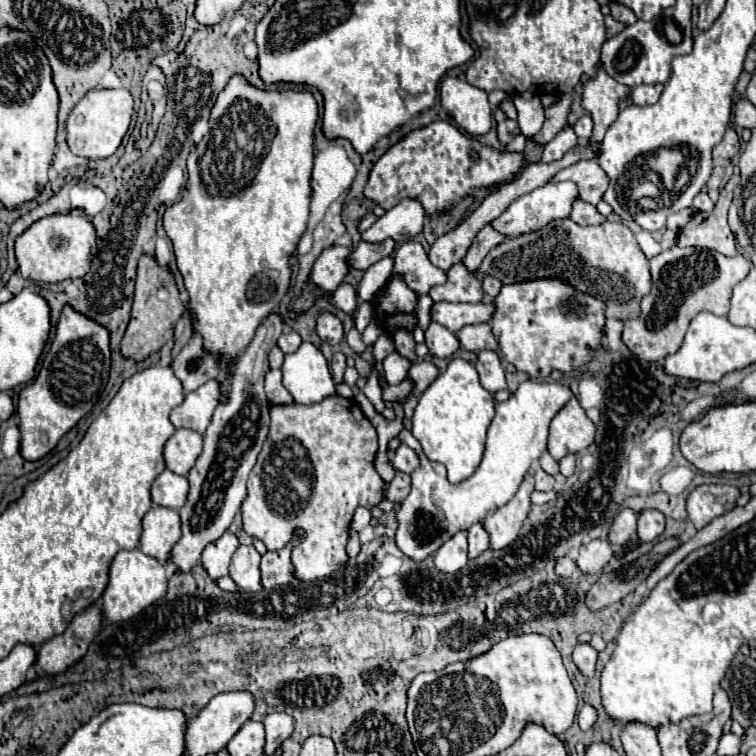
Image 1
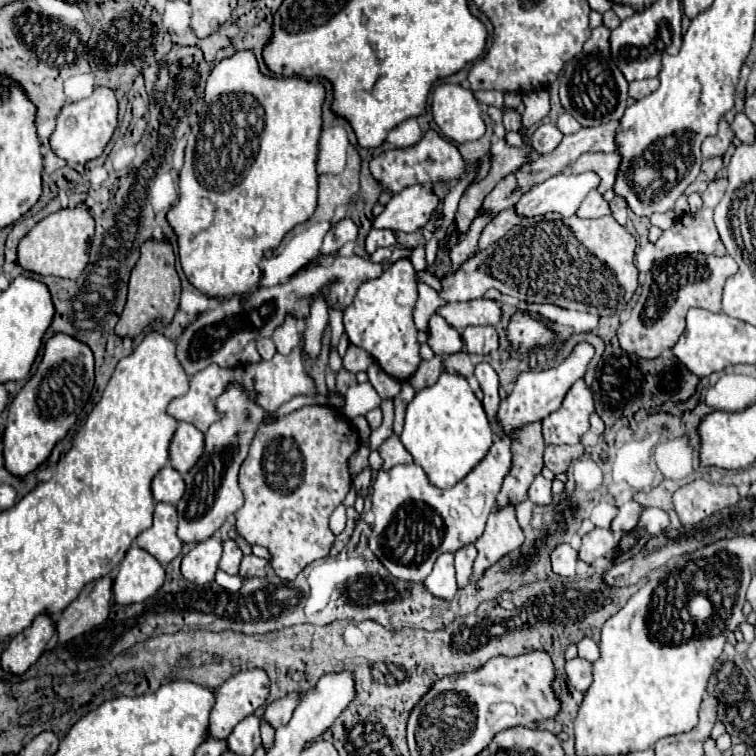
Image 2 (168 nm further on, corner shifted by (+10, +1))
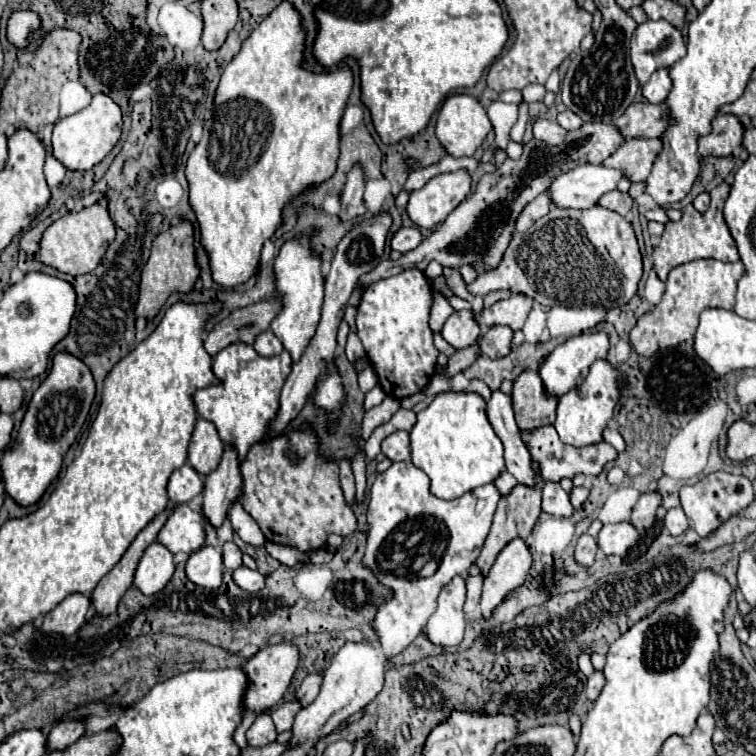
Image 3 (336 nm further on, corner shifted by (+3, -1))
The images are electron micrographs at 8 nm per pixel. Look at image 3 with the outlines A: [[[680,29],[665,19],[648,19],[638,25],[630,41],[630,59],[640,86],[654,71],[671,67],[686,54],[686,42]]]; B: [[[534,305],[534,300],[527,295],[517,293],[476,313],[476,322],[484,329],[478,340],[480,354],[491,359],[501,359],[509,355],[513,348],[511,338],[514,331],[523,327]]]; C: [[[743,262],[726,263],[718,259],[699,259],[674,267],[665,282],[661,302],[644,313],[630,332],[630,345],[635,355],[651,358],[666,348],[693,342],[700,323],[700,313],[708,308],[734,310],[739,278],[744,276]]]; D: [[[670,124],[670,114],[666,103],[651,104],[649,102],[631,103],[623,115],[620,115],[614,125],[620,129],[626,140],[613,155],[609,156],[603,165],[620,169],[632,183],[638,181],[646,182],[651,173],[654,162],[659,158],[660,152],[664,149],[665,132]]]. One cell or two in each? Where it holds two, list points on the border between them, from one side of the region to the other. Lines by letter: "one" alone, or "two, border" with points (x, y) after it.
A: one
B: two, border (484, 330), (491, 325), (503, 324), (513, 331)
C: one
D: two, border (662, 137), (634, 137), (626, 140)

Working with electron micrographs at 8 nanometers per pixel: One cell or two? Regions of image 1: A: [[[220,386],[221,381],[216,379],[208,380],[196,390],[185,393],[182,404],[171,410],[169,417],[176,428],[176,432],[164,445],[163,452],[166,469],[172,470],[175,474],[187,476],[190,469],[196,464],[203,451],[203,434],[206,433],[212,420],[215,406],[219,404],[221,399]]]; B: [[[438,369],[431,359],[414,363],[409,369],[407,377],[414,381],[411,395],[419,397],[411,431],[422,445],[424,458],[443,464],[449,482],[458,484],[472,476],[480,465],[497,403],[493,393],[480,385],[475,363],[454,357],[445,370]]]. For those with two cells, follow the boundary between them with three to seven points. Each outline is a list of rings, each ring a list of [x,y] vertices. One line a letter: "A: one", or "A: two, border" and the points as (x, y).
A: two, border (176, 429), (185, 427), (195, 429), (202, 434)
B: two, border (440, 371), (430, 384), (419, 397)

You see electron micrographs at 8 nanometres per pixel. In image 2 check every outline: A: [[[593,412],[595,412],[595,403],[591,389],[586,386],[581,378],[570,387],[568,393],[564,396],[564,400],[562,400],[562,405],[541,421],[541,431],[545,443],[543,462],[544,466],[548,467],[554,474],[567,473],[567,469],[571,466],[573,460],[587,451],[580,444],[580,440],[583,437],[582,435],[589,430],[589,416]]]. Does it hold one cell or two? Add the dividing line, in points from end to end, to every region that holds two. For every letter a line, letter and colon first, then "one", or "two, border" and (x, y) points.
A: two, border (579, 442), (562, 444), (545, 446)

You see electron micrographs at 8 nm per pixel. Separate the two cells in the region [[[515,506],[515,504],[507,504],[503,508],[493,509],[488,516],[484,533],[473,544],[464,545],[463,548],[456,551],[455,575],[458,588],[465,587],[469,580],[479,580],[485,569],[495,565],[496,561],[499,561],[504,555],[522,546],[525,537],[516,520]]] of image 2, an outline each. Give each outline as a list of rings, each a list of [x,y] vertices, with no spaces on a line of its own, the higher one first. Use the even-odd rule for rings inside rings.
[[[507,504],[503,508],[497,507],[488,516],[484,533],[473,543],[477,556],[473,563],[471,580],[479,580],[485,569],[522,546],[525,537],[516,520],[515,506]]]
[[[474,544],[464,545],[455,553],[455,575],[458,588],[463,588],[471,580],[473,563],[477,556],[477,549]]]

